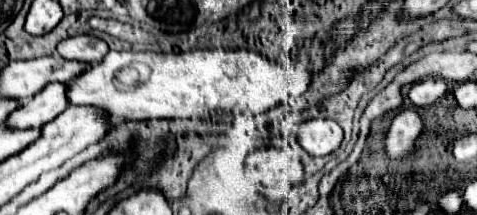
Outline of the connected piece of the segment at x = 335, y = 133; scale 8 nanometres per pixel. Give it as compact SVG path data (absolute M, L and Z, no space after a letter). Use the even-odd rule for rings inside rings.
M309 120L297 126L297 140L309 156L327 156L341 146L343 130L333 120Z

